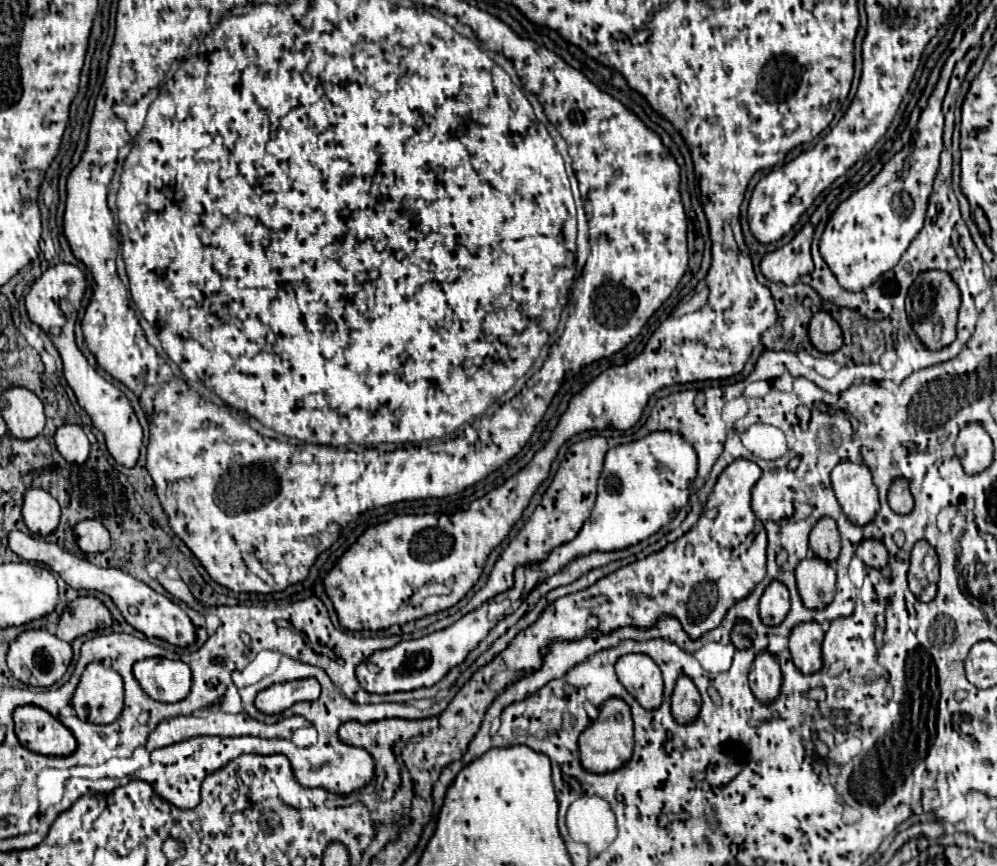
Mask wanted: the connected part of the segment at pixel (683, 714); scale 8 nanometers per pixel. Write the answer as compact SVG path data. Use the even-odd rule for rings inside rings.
M682 674L676 680L674 694L672 694L672 714L674 714L674 718L680 724L690 722L698 716L700 706L702 706L702 698L700 698L700 692L698 692L696 684L688 676Z

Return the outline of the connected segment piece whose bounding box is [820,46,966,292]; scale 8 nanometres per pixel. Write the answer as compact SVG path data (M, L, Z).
M966 46L956 48L948 57L942 68L942 78L938 80L938 84L932 90L932 96L928 100L928 106L922 110L920 120L916 124L916 130L912 134L912 142L906 144L896 156L892 156L884 168L880 170L880 174L862 190L854 192L848 200L844 200L834 214L830 216L826 230L820 238L820 254L824 258L824 262L828 264L828 268L834 272L834 276L838 278L840 286L852 292L858 292L866 286L870 286L882 272L894 268L900 260L900 256L906 252L906 248L910 246L910 242L914 240L914 236L920 232L922 224L924 224L924 214L926 214L926 206L928 206L928 196L932 192L932 180L936 176L938 170L938 158L943 149L943 129L944 115L940 106L942 106L945 94L948 88L948 80L950 80L954 64L961 60L966 54Z

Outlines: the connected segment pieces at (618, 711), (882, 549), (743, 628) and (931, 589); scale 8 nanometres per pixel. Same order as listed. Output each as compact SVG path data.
M608 698L600 706L598 718L580 734L580 760L582 766L590 772L612 772L624 766L634 748L634 732L632 732L632 712L630 706L622 698Z
M874 538L862 540L858 550L856 550L856 556L860 556L862 562L872 566L872 568L884 568L886 562L888 562L886 546L880 540L874 540Z
M740 620L740 622L734 624L734 628L732 628L732 644L736 648L750 648L754 638L756 638L756 632L748 624L748 620Z
M924 540L916 542L910 558L910 570L908 570L908 584L912 594L922 600L930 602L936 596L936 584L940 578L938 572L938 554L932 550L932 546Z

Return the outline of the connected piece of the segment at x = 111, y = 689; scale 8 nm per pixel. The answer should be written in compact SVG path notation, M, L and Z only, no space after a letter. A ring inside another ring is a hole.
M100 662L88 664L72 696L72 706L84 722L114 722L124 706L124 686L120 674Z

